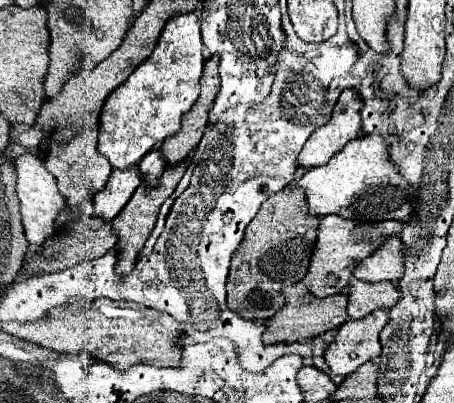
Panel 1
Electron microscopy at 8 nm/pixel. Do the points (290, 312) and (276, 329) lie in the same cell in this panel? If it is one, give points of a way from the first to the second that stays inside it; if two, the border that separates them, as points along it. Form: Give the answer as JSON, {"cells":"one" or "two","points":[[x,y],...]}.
{"cells":"one","points":[[280,319]]}

